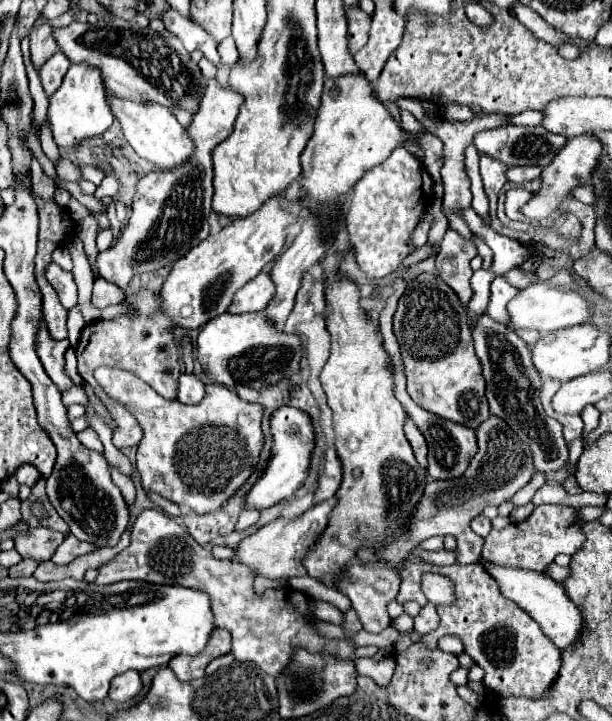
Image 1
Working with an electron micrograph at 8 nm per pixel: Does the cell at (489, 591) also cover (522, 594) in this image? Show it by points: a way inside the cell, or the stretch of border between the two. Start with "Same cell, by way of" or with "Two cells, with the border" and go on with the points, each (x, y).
Two cells, with the border (480, 562), (485, 567), (485, 570), (488, 570), (489, 574), (495, 578), (503, 596), (516, 602), (527, 612), (537, 622), (546, 639), (551, 641)

